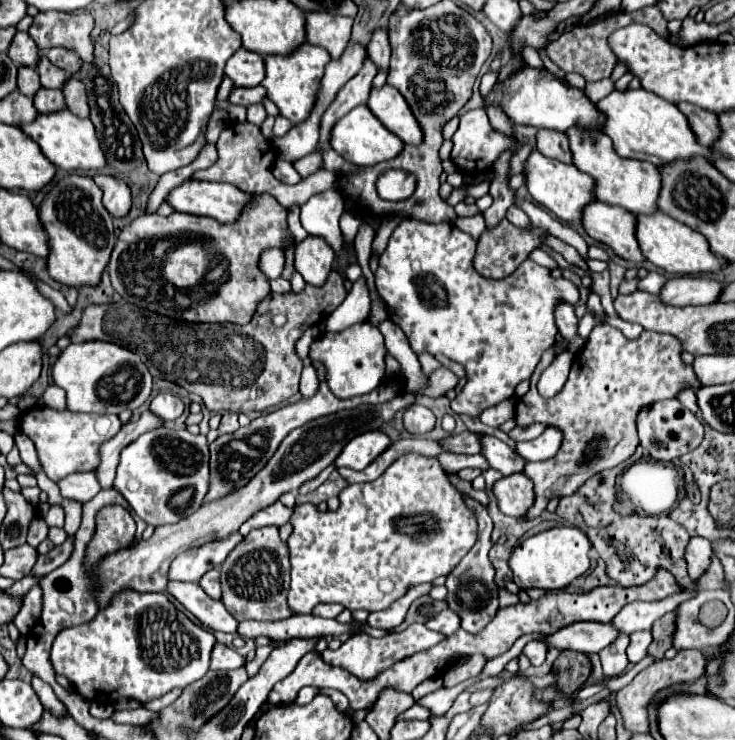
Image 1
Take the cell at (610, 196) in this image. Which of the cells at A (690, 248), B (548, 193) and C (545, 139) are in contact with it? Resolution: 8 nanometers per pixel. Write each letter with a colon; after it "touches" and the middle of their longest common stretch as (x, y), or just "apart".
A: touches (648, 215)
B: touches (590, 176)
C: touches (570, 148)

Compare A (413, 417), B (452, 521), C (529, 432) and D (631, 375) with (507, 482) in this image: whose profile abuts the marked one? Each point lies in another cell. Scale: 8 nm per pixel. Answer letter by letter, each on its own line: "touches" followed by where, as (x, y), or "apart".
A: apart
B: apart
C: apart
D: touches (532, 490)

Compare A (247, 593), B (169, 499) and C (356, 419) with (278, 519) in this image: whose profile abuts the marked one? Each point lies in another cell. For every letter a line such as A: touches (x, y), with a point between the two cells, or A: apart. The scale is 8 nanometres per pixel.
A: touches (260, 527)
B: apart
C: touches (257, 512)

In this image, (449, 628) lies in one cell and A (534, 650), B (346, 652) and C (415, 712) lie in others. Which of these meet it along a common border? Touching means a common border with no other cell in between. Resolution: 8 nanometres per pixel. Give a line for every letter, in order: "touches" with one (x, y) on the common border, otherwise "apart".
A: apart
B: touches (434, 630)
C: apart

